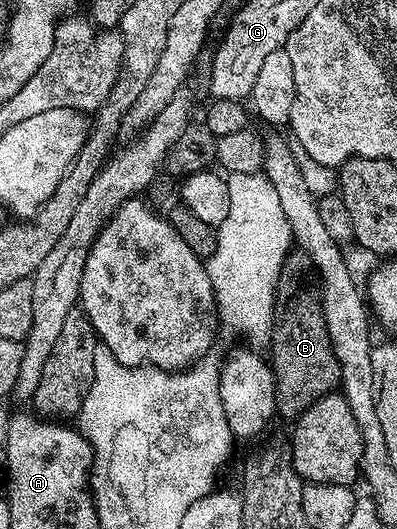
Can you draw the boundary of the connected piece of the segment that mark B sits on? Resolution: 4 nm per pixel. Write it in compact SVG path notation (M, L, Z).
M292 252L283 261L275 289L275 320L271 324L271 359L275 375L275 408L278 417L298 420L327 394L340 389L339 365L329 340L323 311L323 288L307 255Z

